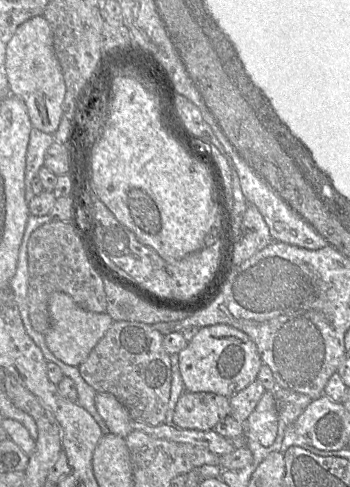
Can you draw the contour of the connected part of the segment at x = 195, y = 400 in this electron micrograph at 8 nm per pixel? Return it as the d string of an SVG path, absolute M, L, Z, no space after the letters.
M184 391L180 396L173 414L173 425L181 429L213 430L215 425L230 415L229 398L223 395L206 392Z

